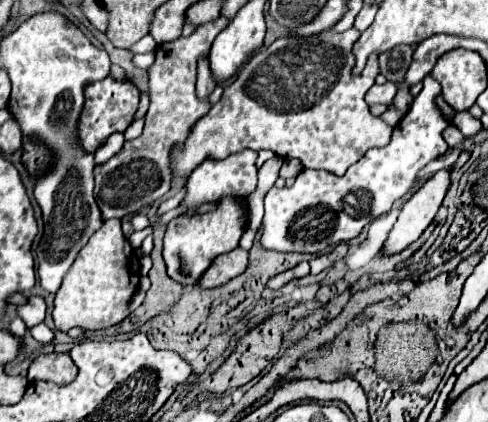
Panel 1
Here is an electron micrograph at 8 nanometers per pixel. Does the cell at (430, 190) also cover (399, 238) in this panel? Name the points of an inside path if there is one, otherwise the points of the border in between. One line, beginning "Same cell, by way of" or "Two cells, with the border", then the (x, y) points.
Same cell, by way of (420, 214)

